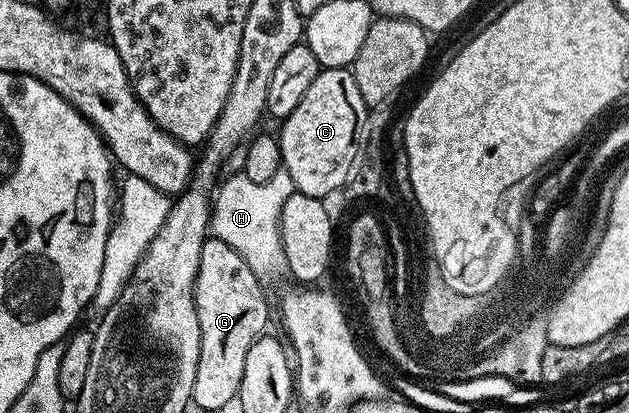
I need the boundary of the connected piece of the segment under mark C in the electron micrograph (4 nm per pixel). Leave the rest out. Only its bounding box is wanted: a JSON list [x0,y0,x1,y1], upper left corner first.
[276,68,367,199]

